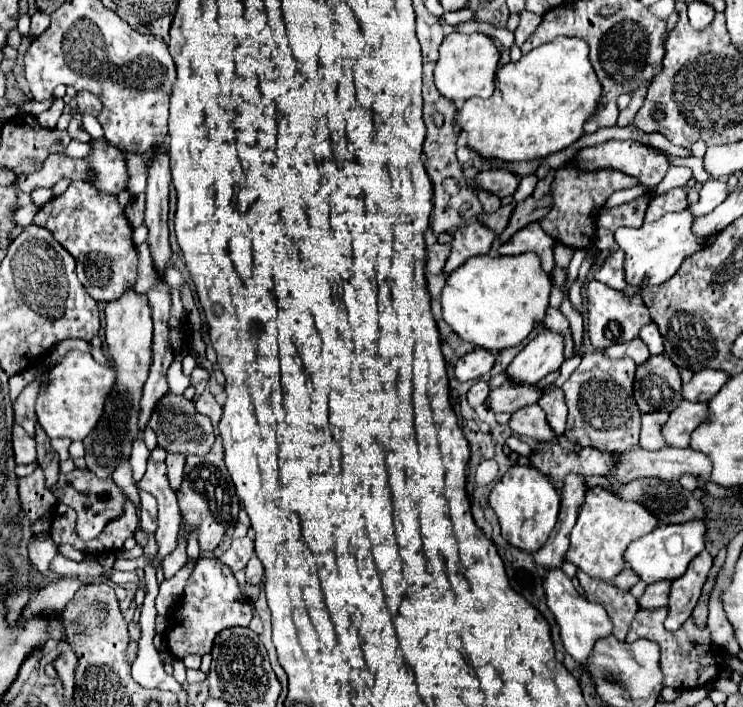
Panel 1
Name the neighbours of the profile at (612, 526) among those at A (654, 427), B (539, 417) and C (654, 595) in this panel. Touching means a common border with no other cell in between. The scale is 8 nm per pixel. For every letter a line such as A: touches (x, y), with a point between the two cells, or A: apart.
A: apart
B: apart
C: apart

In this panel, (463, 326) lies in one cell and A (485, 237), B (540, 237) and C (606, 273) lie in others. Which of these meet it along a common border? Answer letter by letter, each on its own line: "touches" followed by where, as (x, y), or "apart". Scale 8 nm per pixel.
A: touches (467, 260)
B: touches (524, 253)
C: apart

